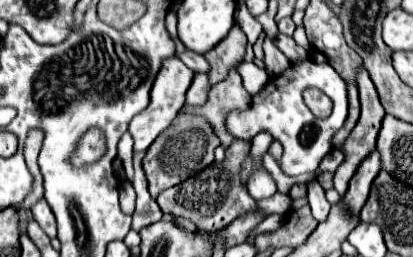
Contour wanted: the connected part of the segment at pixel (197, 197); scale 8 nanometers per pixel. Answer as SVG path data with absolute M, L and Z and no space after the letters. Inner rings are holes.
M234 139L232 145L226 149L224 161L212 163L210 167L202 169L200 173L196 173L188 181L160 193L156 199L160 209L164 213L186 217L198 229L204 229L204 231L218 231L218 229L226 227L228 223L232 223L236 217L240 217L248 211L254 211L256 201L248 195L246 187L240 181L240 165L244 163L244 153L248 153L248 149L250 149L248 141Z

